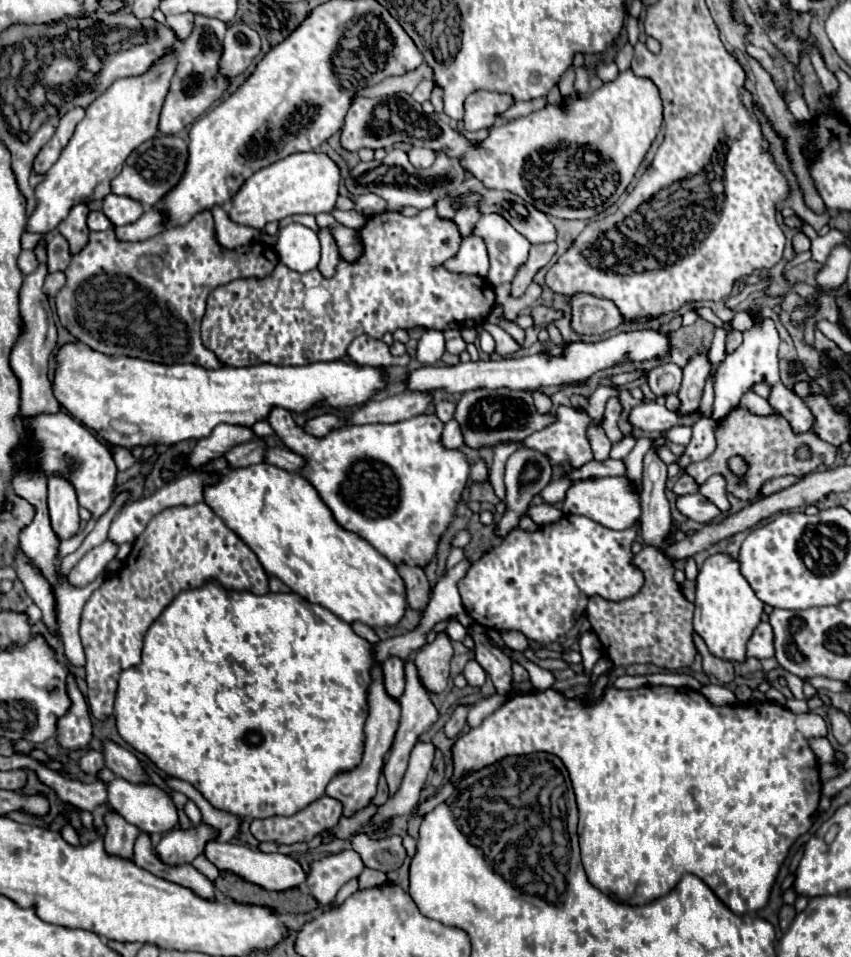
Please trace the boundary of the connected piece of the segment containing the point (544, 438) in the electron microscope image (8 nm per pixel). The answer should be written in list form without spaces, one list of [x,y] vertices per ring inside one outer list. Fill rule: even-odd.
[[[560,406],[556,418],[556,424],[532,434],[522,446],[548,454],[554,466],[578,468],[592,460],[592,450],[586,440],[586,426],[590,422],[588,414],[572,406]]]

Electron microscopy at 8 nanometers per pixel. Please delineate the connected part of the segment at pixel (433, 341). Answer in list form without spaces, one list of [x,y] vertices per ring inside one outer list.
[[[425,330],[418,341],[416,358],[423,365],[434,365],[445,352],[445,343],[443,332]]]

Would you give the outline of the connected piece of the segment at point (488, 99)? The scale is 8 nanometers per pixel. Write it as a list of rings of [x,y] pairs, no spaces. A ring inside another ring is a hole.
[[[478,90],[474,94],[470,94],[464,102],[466,114],[464,114],[464,126],[468,130],[482,130],[494,124],[496,114],[504,112],[506,108],[510,108],[514,102],[510,96],[506,94],[498,94],[498,92],[486,92],[486,90]]]

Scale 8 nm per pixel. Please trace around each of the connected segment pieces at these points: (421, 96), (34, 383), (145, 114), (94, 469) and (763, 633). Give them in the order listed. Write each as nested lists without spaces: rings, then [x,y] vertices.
[[[422,80],[418,86],[416,86],[416,90],[412,92],[412,96],[414,96],[414,100],[416,102],[426,102],[426,100],[430,100],[430,94],[432,94],[432,88],[434,88],[434,82],[432,80]]]
[[[46,238],[34,248],[34,254],[38,258],[38,268],[24,278],[24,286],[20,290],[20,314],[24,320],[24,332],[10,354],[10,366],[22,386],[22,402],[20,402],[22,417],[40,416],[40,412],[60,412],[60,404],[54,398],[52,388],[50,388],[50,380],[48,380],[48,360],[50,360],[50,354],[56,346],[56,324],[54,324],[54,316],[52,316],[48,298],[42,290],[44,278],[48,274],[44,248],[46,248]]]
[[[178,52],[160,56],[144,76],[130,76],[114,80],[108,92],[100,94],[88,108],[84,120],[76,126],[74,136],[62,150],[58,162],[46,172],[46,180],[36,186],[38,206],[28,218],[28,230],[36,234],[56,230],[56,224],[64,220],[74,204],[90,202],[108,196],[110,182],[120,174],[124,160],[144,140],[150,140],[158,132],[158,116],[164,98],[170,88],[170,80],[176,72]]]
[[[60,412],[60,414],[50,414],[50,416],[40,416],[32,420],[24,420],[24,426],[30,430],[36,448],[32,452],[32,458],[40,462],[40,468],[44,474],[56,474],[56,468],[60,468],[60,476],[68,478],[72,486],[76,488],[80,496],[80,506],[86,508],[92,518],[88,520],[84,530],[79,531],[74,537],[60,542],[58,556],[64,556],[76,551],[83,539],[90,533],[100,514],[106,512],[110,506],[114,492],[116,492],[116,462],[110,454],[110,450],[80,422],[76,422],[70,414]]]
[[[764,618],[758,628],[754,630],[752,638],[746,644],[746,656],[754,656],[754,658],[770,658],[774,656],[774,646],[772,646],[772,626],[770,622]]]

